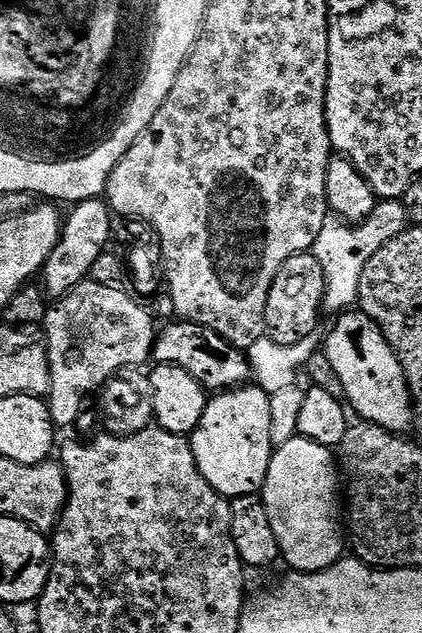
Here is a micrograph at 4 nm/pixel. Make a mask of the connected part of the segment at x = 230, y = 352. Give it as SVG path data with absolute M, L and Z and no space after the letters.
M178 319L177 324L169 324L156 333L153 342L152 359L157 364L179 366L191 374L210 393L220 394L238 386L250 383L251 373L246 349L236 348L223 339L215 330L202 324L193 324L190 320Z

